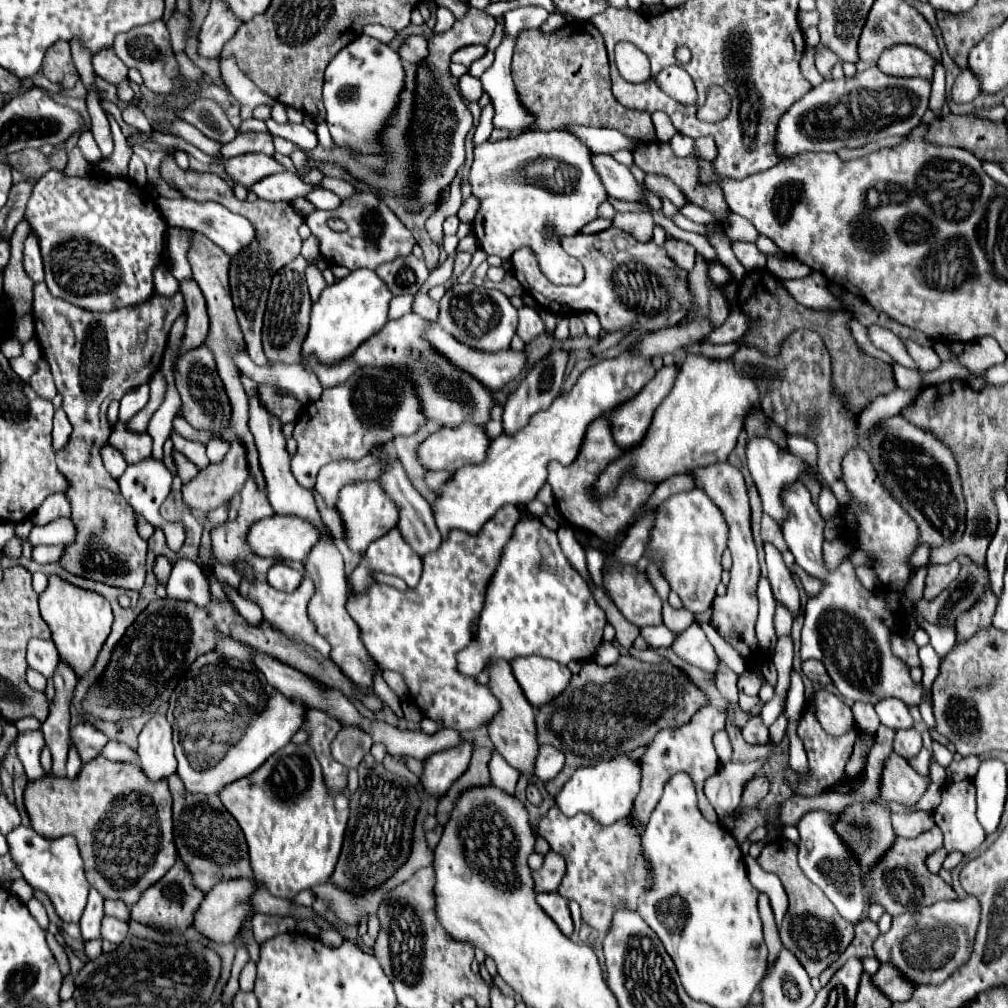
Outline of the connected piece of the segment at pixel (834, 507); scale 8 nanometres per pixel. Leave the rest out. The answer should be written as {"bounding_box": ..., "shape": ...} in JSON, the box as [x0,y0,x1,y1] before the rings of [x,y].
{"bounding_box":[818,489,839,520],"shape":[[[822,489],[818,499],[819,512],[825,520],[832,519],[839,510],[839,502],[829,489]]]}

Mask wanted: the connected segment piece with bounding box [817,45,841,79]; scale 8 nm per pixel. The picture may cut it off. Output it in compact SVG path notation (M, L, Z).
M817 45L817 69L825 79L831 79L831 67L841 61L837 55L831 55L823 45Z

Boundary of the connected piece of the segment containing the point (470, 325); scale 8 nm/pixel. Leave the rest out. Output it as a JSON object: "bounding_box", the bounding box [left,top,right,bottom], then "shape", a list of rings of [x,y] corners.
{"bounding_box":[439,285,517,351],"shape":[[[453,285],[445,291],[439,301],[439,321],[447,333],[451,333],[459,343],[479,349],[479,351],[503,351],[509,349],[509,343],[517,329],[517,309],[509,303],[509,299],[495,289],[473,287],[467,285]]]}

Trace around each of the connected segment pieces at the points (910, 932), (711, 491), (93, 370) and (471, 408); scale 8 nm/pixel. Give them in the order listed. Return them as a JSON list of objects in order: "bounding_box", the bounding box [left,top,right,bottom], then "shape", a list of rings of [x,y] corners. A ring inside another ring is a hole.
[{"bounding_box":[873,895,979,985],"shape":[[[973,895],[955,901],[941,901],[931,907],[923,907],[917,913],[899,915],[893,919],[891,929],[881,935],[873,949],[881,963],[895,963],[903,975],[911,975],[915,983],[939,985],[959,965],[969,959],[973,951],[973,937],[979,925],[979,901]]]},{"bounding_box":[689,463,761,657],"shape":[[[715,463],[709,467],[693,469],[689,475],[695,479],[695,487],[701,489],[709,499],[721,509],[723,519],[729,527],[729,539],[727,547],[733,557],[733,567],[731,567],[731,581],[727,585],[727,593],[723,597],[715,597],[713,601],[713,615],[711,615],[711,625],[715,631],[729,643],[733,645],[741,657],[761,657],[757,643],[753,643],[755,637],[755,621],[757,621],[757,583],[761,577],[759,561],[757,561],[757,549],[751,533],[751,507],[749,507],[749,497],[747,497],[747,487],[743,481],[743,475],[737,467],[731,463]]]},{"bounding_box":[33,283,183,591],"shape":[[[45,283],[35,285],[35,303],[33,303],[33,319],[35,319],[35,331],[37,339],[41,343],[43,357],[49,361],[57,391],[63,395],[63,409],[73,425],[73,433],[69,437],[69,443],[65,449],[57,453],[57,467],[67,477],[69,489],[65,491],[65,497],[71,505],[71,519],[75,523],[77,535],[71,543],[65,545],[61,555],[61,565],[65,571],[73,575],[81,575],[85,579],[93,579],[105,585],[123,587],[123,589],[135,589],[139,591],[145,583],[145,561],[147,561],[147,539],[143,539],[137,531],[137,515],[133,507],[125,501],[125,497],[119,491],[119,483],[105,471],[101,461],[101,449],[107,445],[111,435],[111,423],[107,421],[105,409],[113,399],[121,399],[127,391],[143,385],[149,381],[149,377],[159,369],[163,351],[167,347],[167,337],[171,331],[173,321],[183,311],[183,297],[181,293],[173,297],[161,297],[153,295],[141,305],[125,307],[111,313],[87,313],[63,299],[55,299]],[[63,317],[67,319],[73,339],[69,339],[69,331],[63,329]]]},{"bounding_box":[305,313,495,427],"shape":[[[409,313],[409,315],[401,317],[399,321],[389,321],[387,327],[383,327],[383,331],[379,331],[379,335],[373,335],[371,339],[367,339],[367,343],[363,343],[363,347],[357,347],[349,357],[341,359],[339,363],[325,365],[319,359],[315,359],[315,355],[311,355],[305,361],[305,367],[311,369],[319,377],[323,387],[335,387],[339,383],[345,383],[357,367],[365,367],[365,365],[399,367],[415,383],[421,403],[423,403],[423,411],[431,421],[443,423],[443,427],[457,427],[459,423],[487,425],[491,407],[495,405],[491,399],[491,393],[487,389],[483,389],[481,383],[475,383],[475,379],[471,379],[469,375],[463,375],[461,371],[447,367],[447,363],[443,363],[443,359],[439,359],[439,355],[431,355],[431,347],[427,347],[427,343],[423,343],[423,339],[419,339],[419,335],[423,333],[423,327],[427,327],[427,323],[429,321],[421,319],[419,315]]]}]

